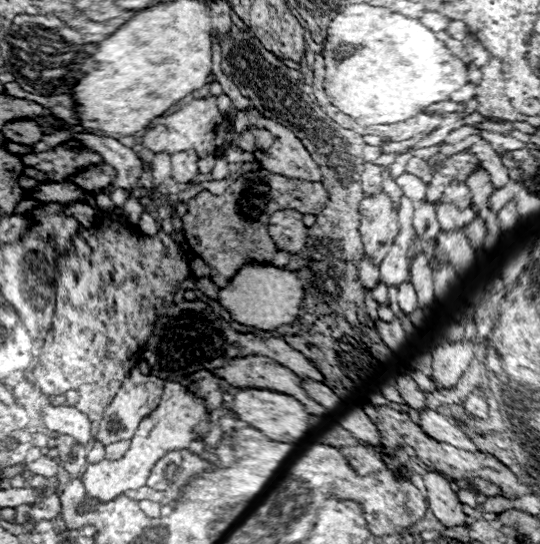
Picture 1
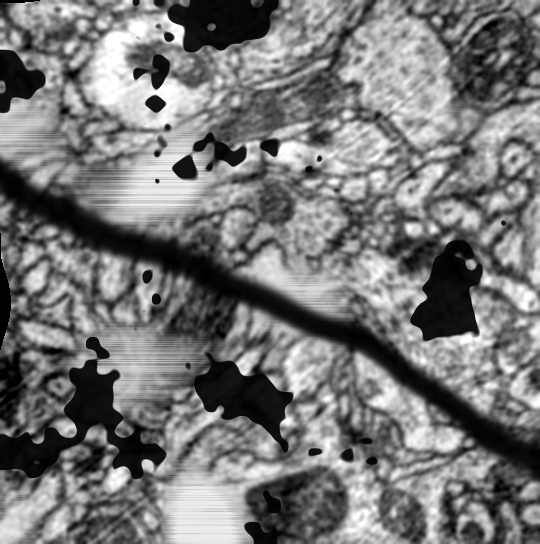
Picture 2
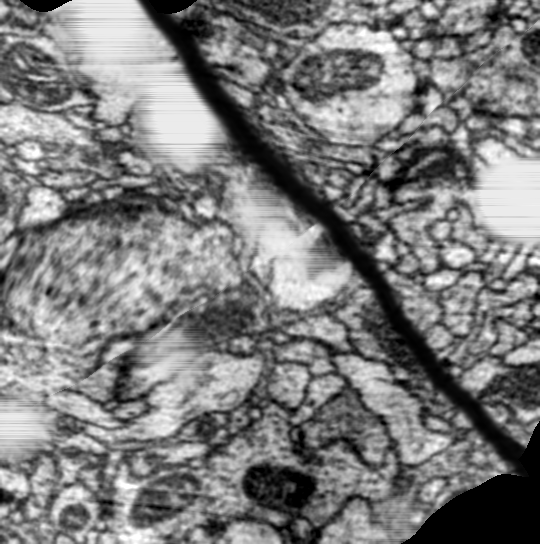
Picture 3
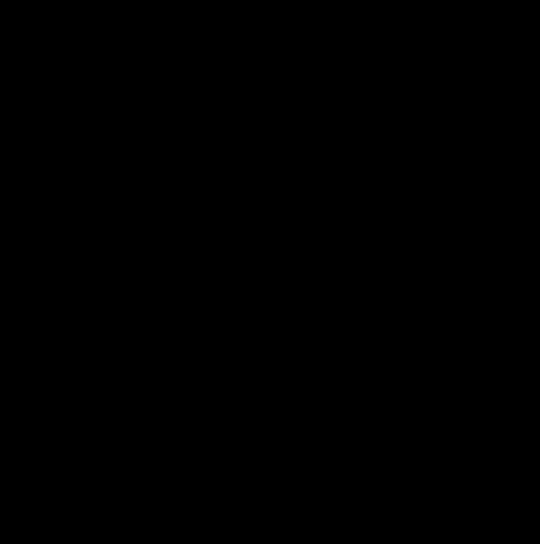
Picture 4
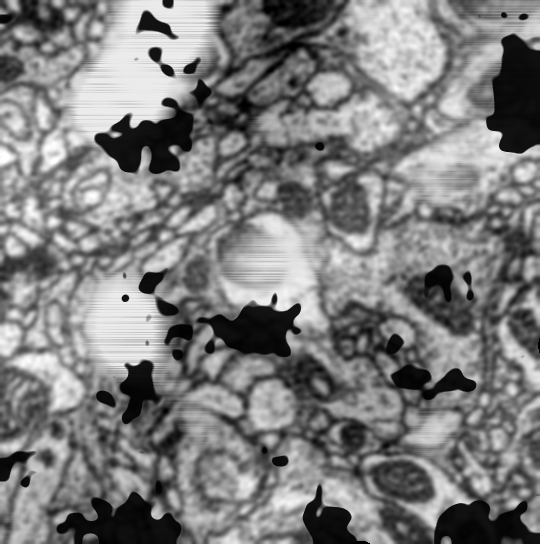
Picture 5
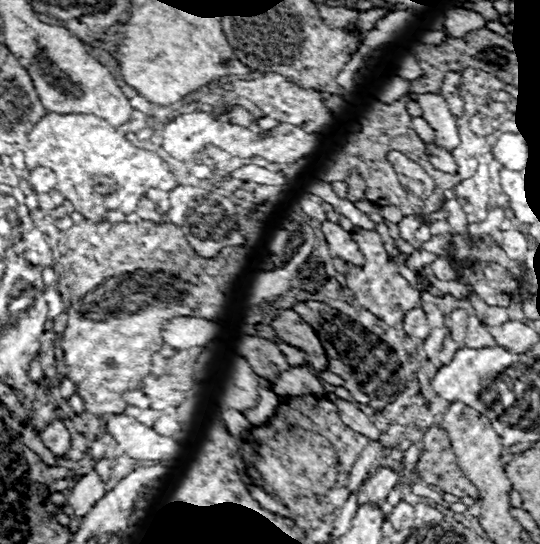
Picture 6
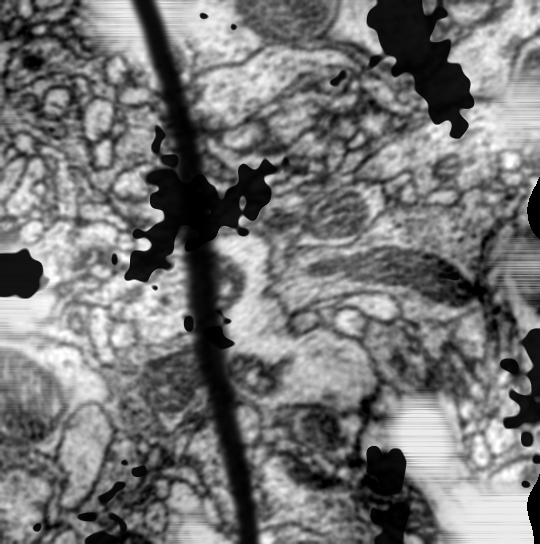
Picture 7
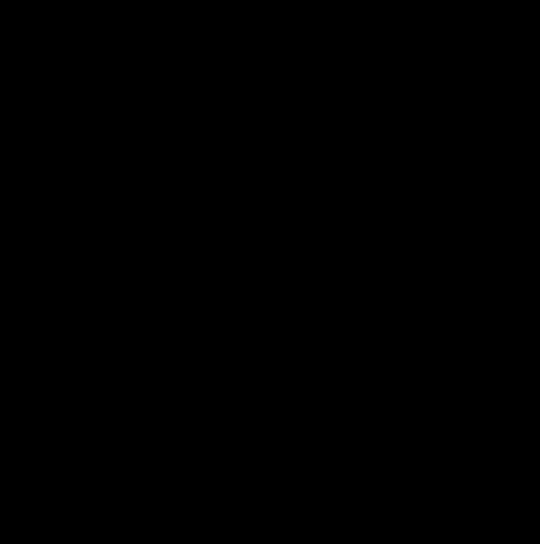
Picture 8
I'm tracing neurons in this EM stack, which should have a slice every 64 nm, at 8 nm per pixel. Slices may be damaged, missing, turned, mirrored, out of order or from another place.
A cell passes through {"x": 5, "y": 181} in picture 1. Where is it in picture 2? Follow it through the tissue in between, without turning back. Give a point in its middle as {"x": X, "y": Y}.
{"x": 538, "y": 260}

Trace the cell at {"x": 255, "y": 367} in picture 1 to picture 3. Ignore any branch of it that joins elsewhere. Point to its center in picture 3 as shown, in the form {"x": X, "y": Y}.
{"x": 304, "y": 351}

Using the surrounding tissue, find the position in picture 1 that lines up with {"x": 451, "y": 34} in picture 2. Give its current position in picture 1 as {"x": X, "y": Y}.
{"x": 98, "y": 28}

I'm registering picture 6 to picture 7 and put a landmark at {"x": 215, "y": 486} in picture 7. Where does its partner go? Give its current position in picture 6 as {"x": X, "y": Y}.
{"x": 343, "y": 490}

